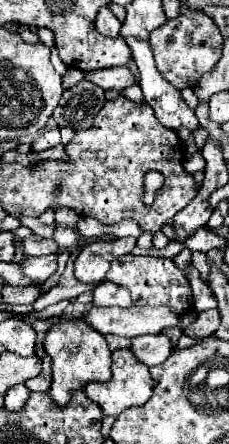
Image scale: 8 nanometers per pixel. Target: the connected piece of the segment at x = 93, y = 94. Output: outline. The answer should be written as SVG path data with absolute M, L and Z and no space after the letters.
M81 80L73 88L67 88L61 94L59 106L53 112L53 118L59 126L69 126L73 130L85 130L93 126L93 118L105 104L105 92L93 82Z

